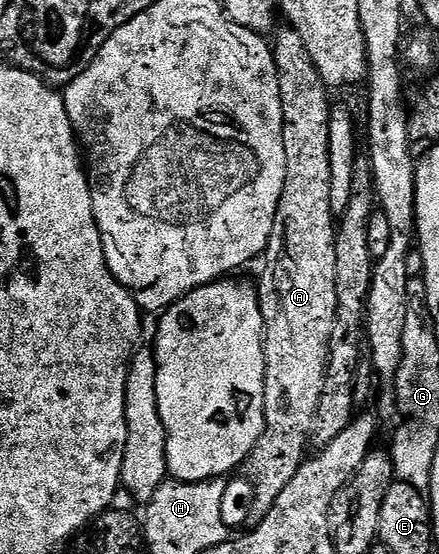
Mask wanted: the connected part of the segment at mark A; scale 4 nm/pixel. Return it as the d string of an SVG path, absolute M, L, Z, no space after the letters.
M279 28L272 37L274 65L278 68L278 98L282 101L282 152L286 154L286 175L281 182L280 203L270 242L266 244L262 278L256 281L258 302L262 312L262 328L266 343L266 382L264 383L264 419L266 426L254 450L244 462L244 470L254 484L254 502L250 513L254 519L265 517L276 503L280 491L288 487L292 475L302 466L307 456L306 445L311 436L317 404L324 391L326 367L330 360L330 336L338 310L336 291L336 216L329 203L331 194L331 168L329 167L329 117L332 108L331 94L322 84L320 75L304 47L304 39L296 30Z

